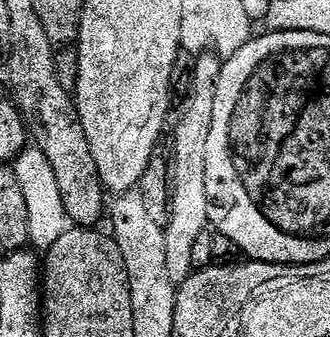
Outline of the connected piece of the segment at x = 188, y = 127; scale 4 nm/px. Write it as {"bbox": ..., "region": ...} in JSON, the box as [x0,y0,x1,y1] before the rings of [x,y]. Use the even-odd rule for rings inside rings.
{"bbox":[165,53,222,285],"region":[[[213,53],[196,56],[193,64],[193,84],[188,95],[180,100],[181,116],[173,131],[171,142],[171,182],[173,185],[173,208],[169,224],[165,226],[167,271],[174,285],[179,285],[195,268],[191,253],[195,240],[210,226],[207,213],[207,137],[211,137],[211,121],[215,118],[215,93],[221,76],[222,60]]]}

